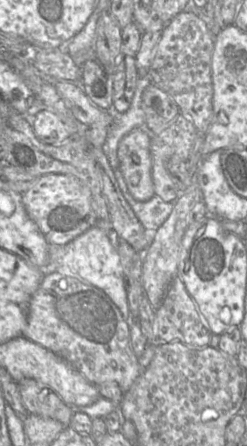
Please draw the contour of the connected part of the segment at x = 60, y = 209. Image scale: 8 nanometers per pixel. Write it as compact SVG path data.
M47 174L38 177L35 183L22 193L22 201L28 216L36 223L50 245L65 245L96 223L89 191L79 179L72 175Z

